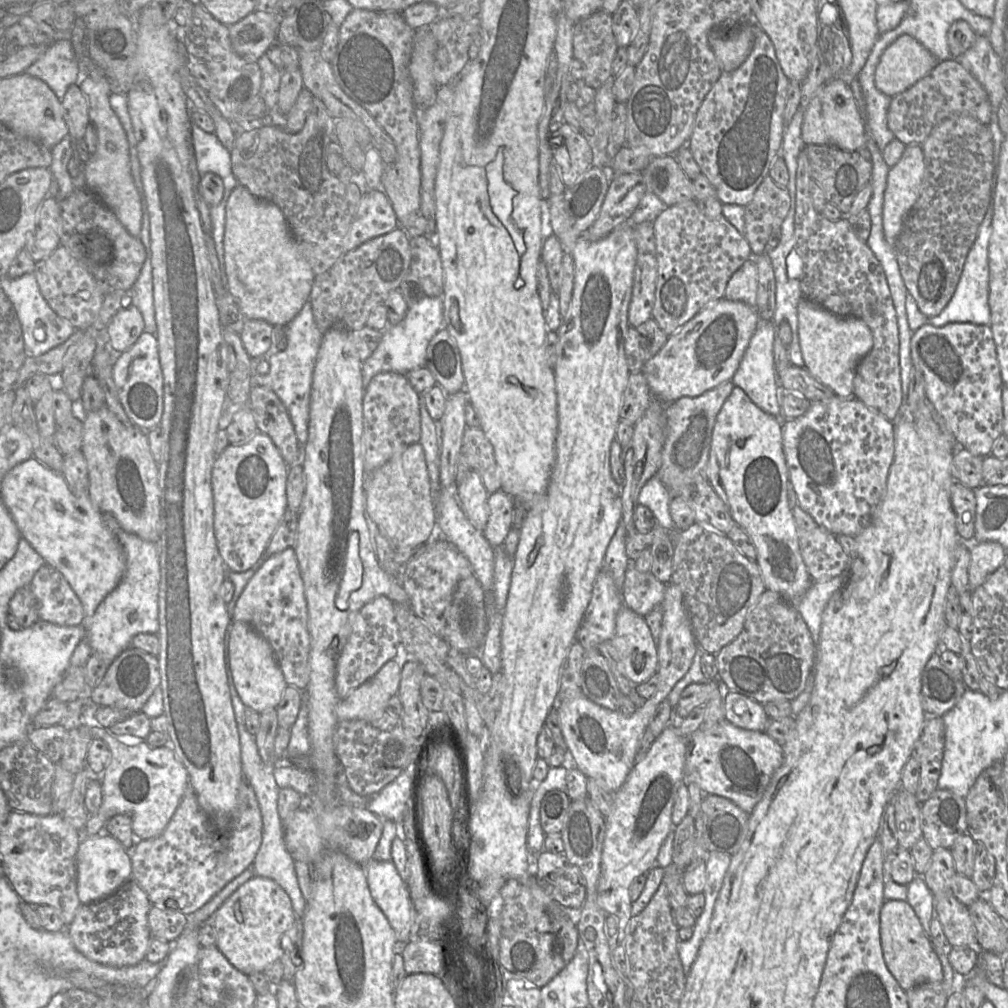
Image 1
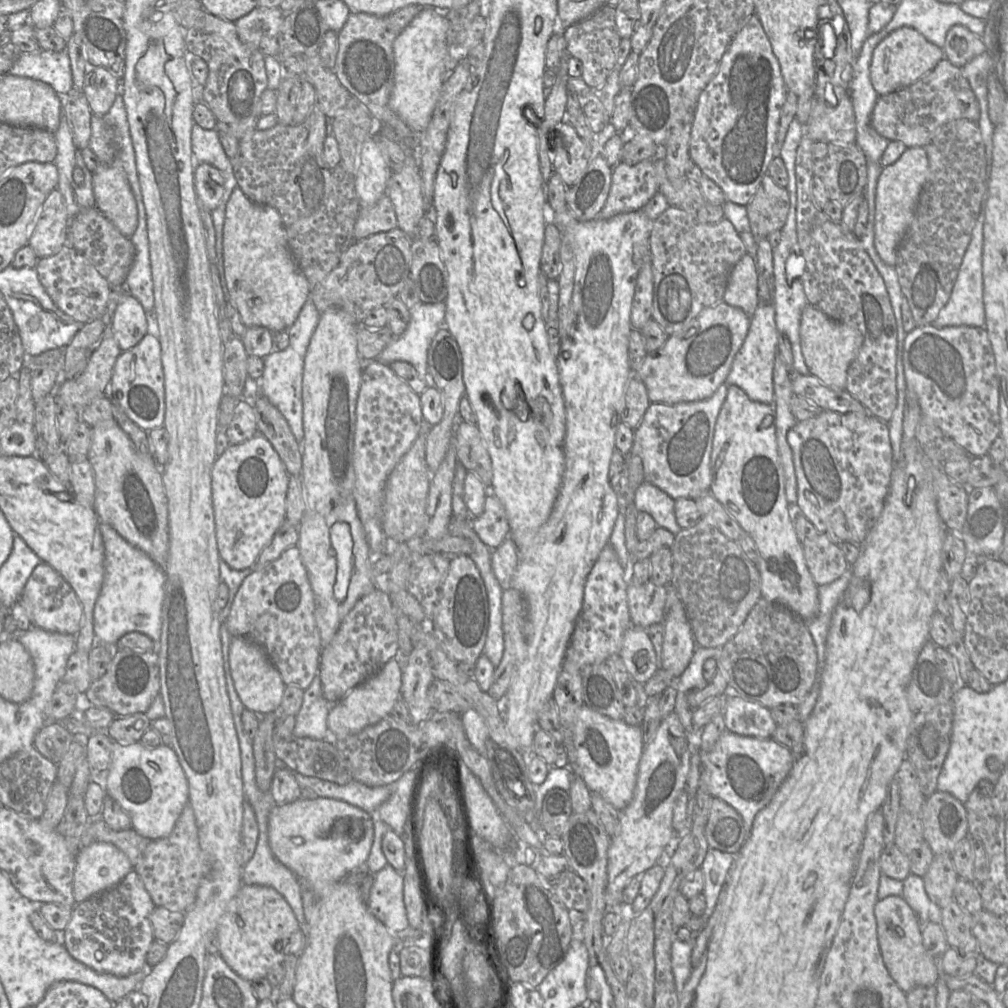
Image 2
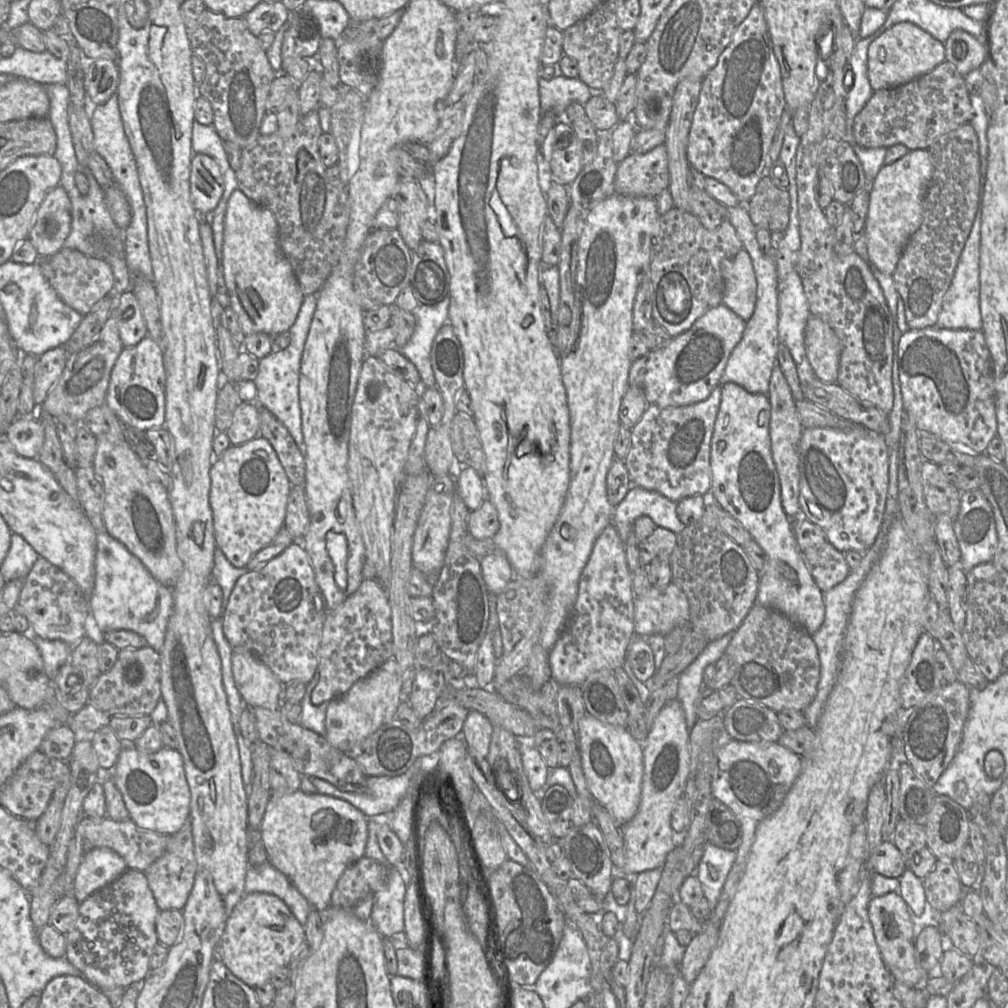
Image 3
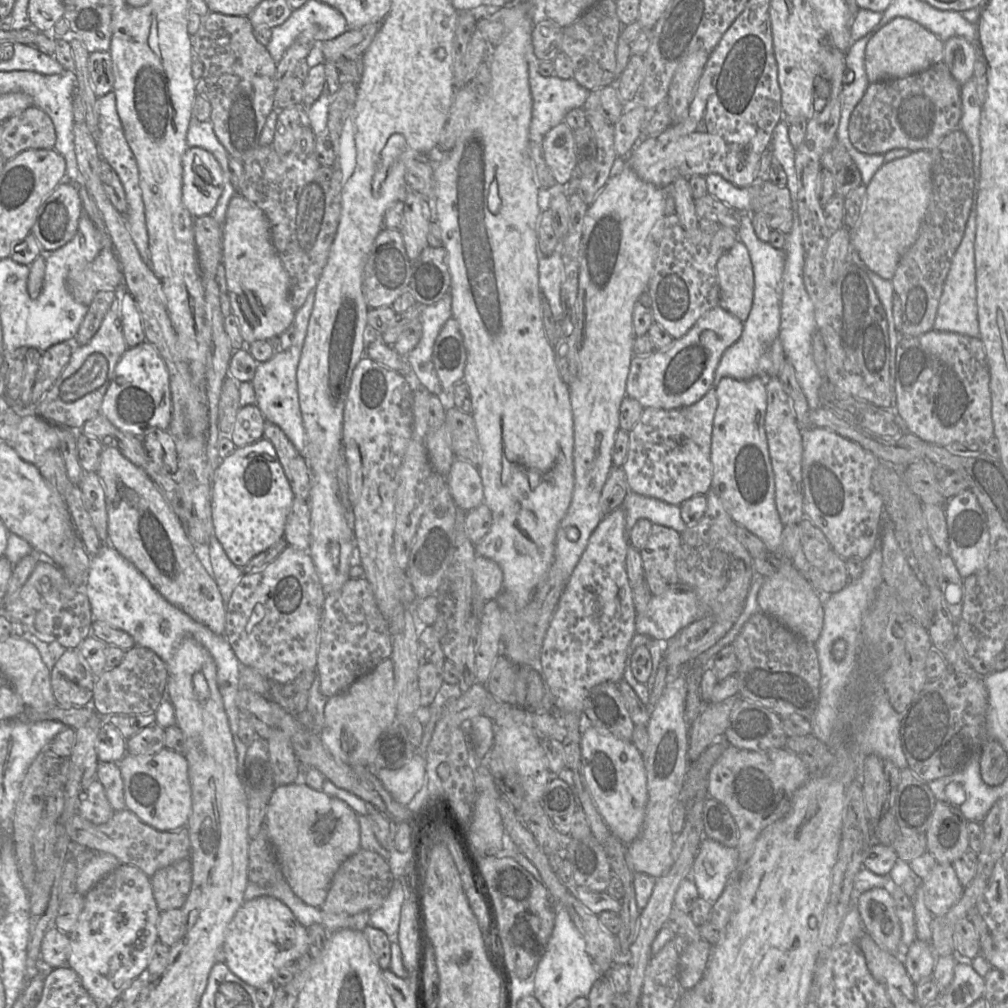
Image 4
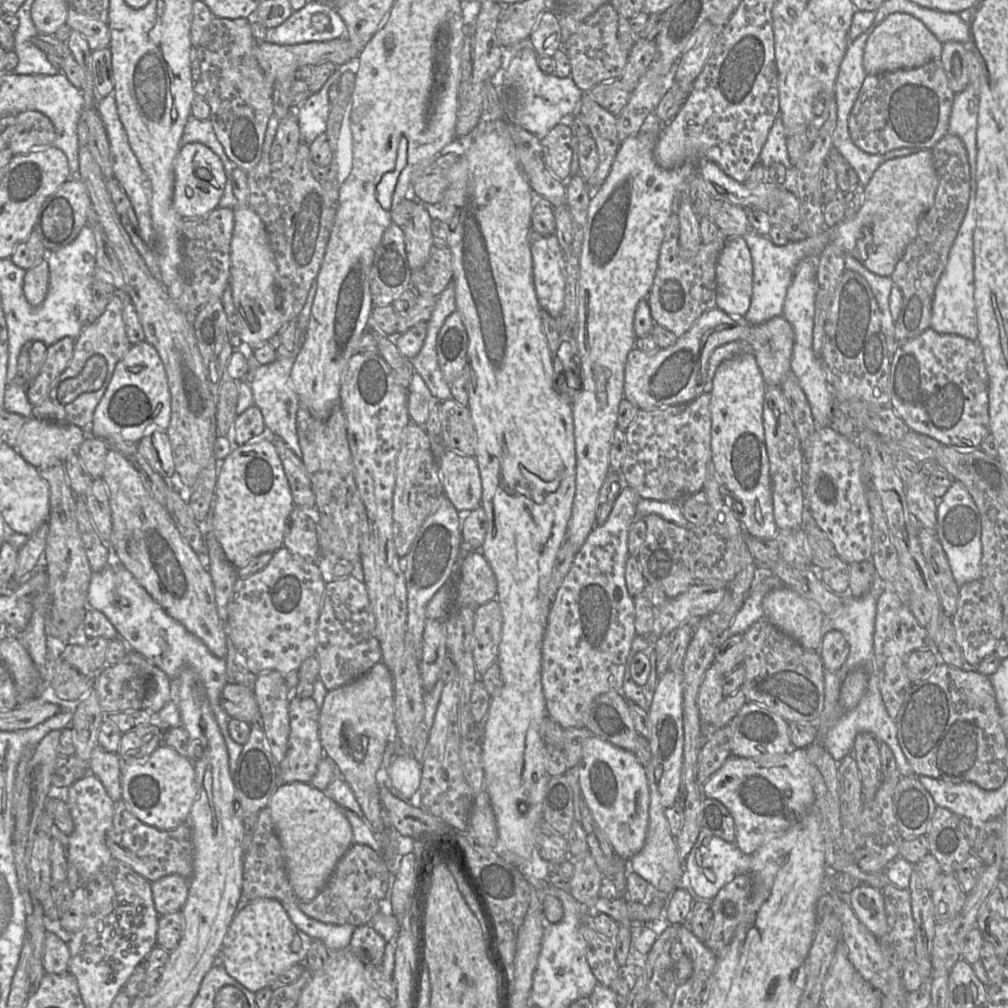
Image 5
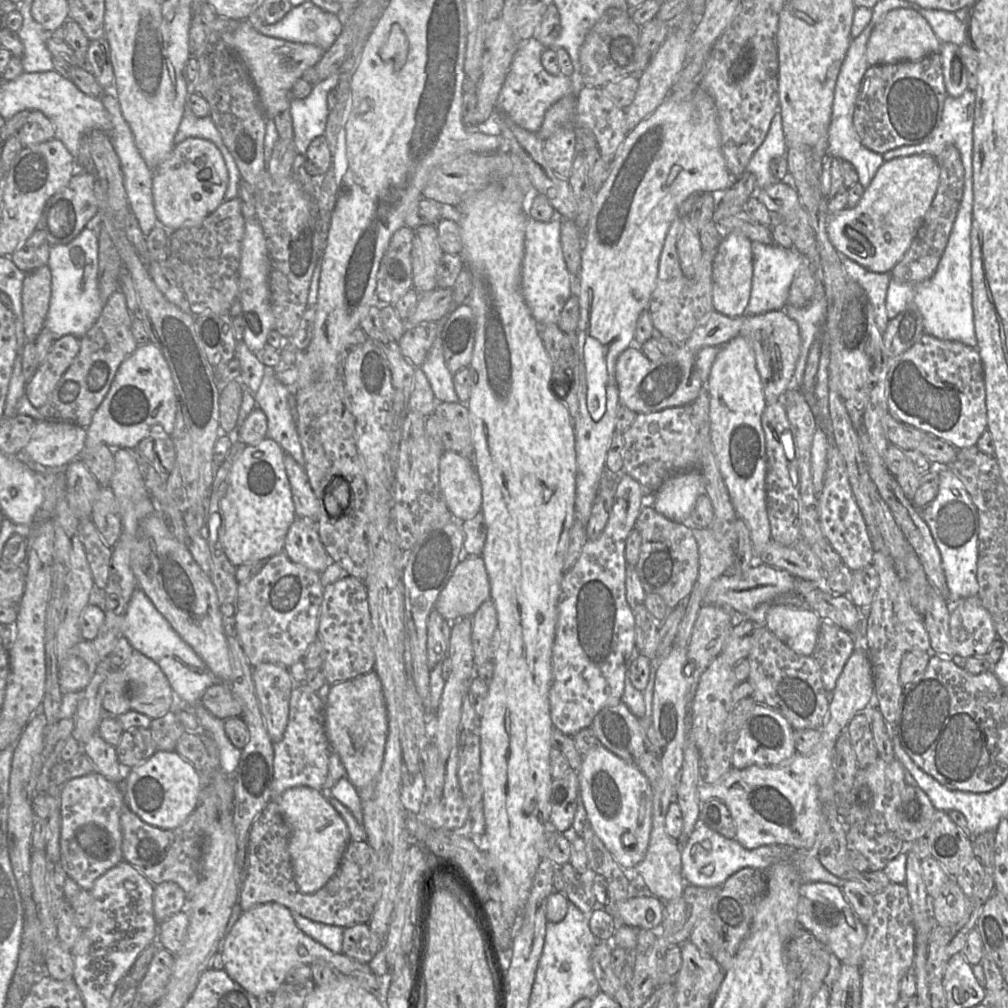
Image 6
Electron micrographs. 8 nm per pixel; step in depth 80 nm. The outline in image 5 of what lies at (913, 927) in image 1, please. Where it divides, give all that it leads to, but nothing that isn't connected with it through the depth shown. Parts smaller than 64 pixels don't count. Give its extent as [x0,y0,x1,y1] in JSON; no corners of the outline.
[847,885,888,937]

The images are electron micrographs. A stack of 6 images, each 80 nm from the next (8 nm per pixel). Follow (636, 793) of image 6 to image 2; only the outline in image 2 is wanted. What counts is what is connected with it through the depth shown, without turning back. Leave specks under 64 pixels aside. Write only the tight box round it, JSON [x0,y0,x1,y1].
[573,705,644,811]

